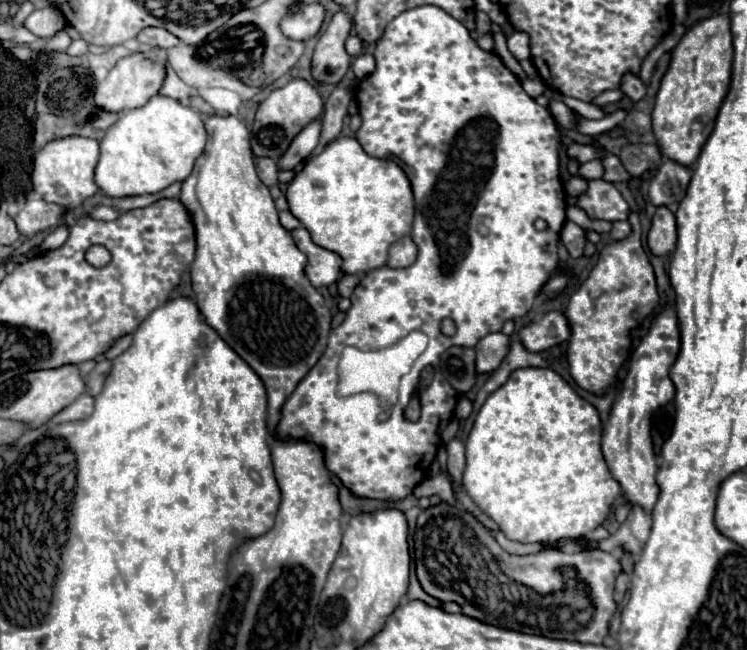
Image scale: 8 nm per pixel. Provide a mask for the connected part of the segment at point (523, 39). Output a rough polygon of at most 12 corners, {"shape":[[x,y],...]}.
{"shape":[[513,32],[507,46],[517,60],[529,58],[529,36]]}

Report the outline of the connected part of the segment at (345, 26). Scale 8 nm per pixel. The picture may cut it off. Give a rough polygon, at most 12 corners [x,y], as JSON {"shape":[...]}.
{"shape":[[339,10],[321,34],[311,64],[317,84],[337,84],[351,58],[351,14]]}

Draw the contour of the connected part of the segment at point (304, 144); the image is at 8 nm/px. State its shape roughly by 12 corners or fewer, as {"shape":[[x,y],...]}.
{"shape":[[321,122],[305,126],[279,158],[281,170],[293,170],[319,142]]}

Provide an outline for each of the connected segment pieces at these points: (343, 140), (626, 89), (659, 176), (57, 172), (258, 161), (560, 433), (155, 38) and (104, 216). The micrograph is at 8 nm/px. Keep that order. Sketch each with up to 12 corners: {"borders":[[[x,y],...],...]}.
{"borders":[[[351,136],[289,184],[289,210],[343,272],[411,232],[411,182]],[[627,72],[619,88],[633,102],[645,96],[645,84]],[[665,160],[649,186],[653,206],[683,200],[691,170]],[[81,136],[39,150],[31,182],[69,210],[99,192],[99,142]],[[255,156],[255,168],[263,184],[277,184],[277,164]],[[549,368],[481,406],[463,488],[509,540],[583,538],[621,486]],[[143,28],[137,40],[165,50],[181,42],[165,28]],[[93,206],[87,212],[95,220],[115,220],[119,216],[111,206]]]}

